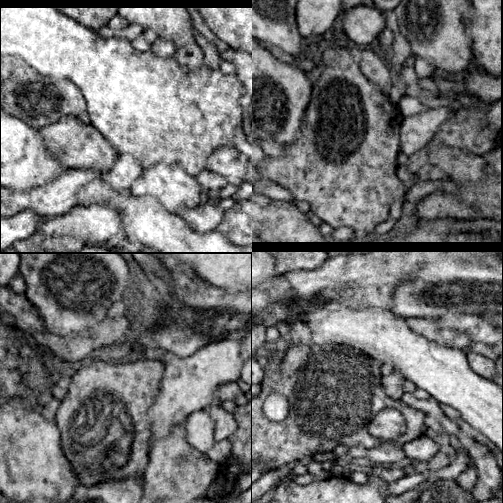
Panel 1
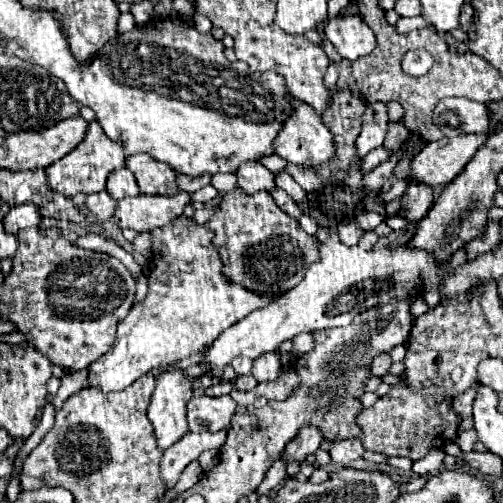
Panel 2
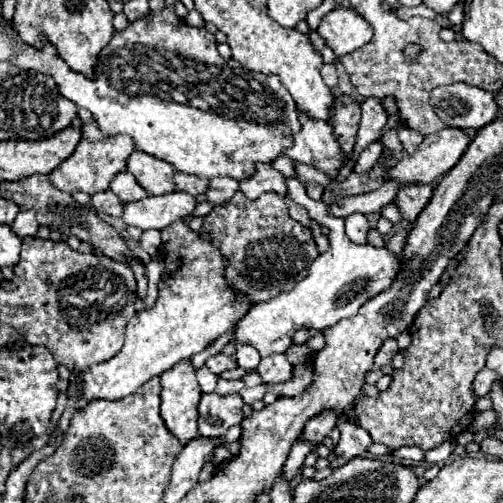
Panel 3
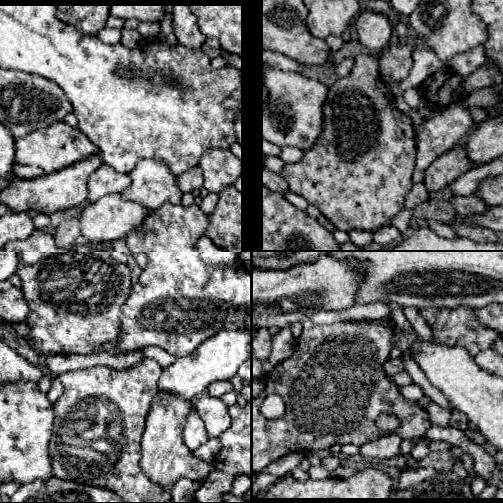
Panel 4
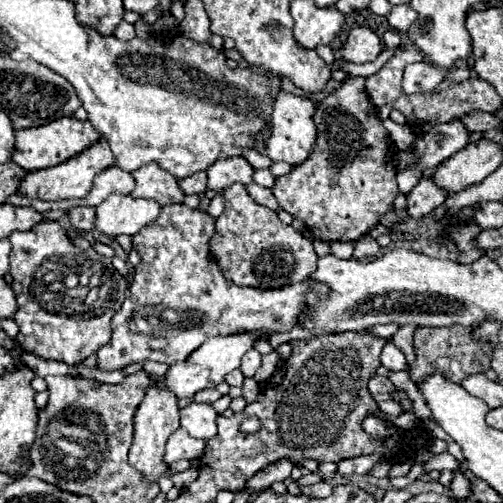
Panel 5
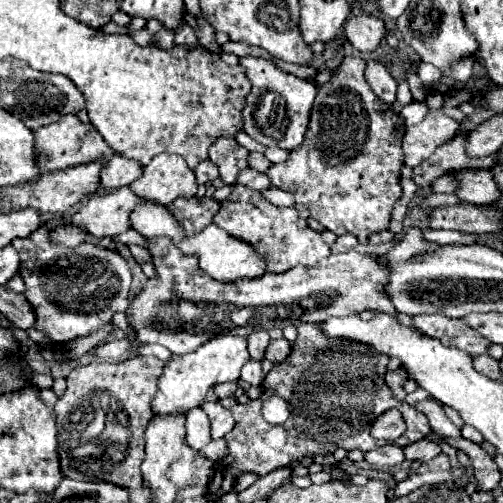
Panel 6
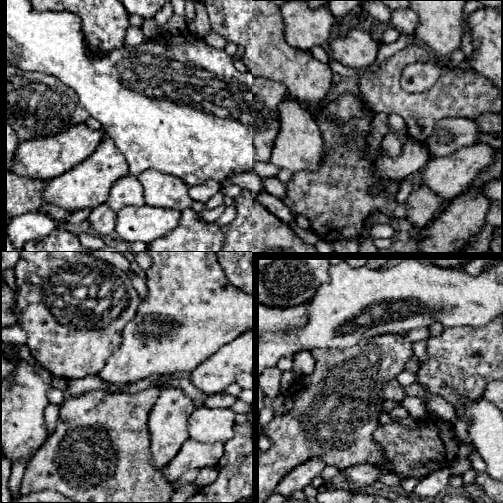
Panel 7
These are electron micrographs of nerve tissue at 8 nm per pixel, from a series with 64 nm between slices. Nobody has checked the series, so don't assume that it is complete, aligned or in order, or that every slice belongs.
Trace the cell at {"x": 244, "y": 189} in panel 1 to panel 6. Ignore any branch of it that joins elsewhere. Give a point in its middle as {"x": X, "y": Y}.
{"x": 254, "y": 179}

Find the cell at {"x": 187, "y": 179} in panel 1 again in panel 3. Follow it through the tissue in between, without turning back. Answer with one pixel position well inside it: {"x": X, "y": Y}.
{"x": 152, "y": 173}

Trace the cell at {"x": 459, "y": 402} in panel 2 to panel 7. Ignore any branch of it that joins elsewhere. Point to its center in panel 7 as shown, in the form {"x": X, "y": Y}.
{"x": 461, "y": 428}

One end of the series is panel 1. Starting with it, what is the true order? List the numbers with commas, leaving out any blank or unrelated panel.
1, 6, 4, 5, 7, 2, 3

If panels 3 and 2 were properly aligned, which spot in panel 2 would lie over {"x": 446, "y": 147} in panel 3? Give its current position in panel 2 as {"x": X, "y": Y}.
{"x": 445, "y": 158}

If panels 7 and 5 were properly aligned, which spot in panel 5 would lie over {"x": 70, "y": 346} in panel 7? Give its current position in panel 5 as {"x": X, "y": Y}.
{"x": 58, "y": 337}

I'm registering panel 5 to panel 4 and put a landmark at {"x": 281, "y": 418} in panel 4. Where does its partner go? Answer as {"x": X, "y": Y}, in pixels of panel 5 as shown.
{"x": 265, "y": 433}

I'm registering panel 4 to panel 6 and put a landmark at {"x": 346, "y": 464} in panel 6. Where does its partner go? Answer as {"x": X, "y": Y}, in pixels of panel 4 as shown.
{"x": 347, "y": 458}

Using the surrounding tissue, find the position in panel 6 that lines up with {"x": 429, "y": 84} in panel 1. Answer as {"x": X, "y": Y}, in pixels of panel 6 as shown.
{"x": 433, "y": 93}

